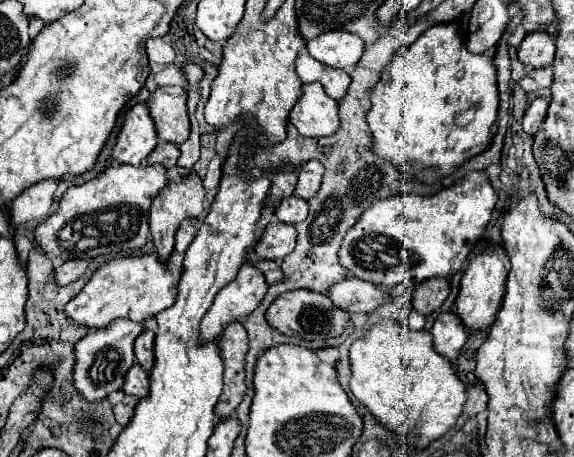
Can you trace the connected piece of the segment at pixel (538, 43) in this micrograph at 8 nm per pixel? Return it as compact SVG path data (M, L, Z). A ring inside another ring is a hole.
M533 32L527 34L517 52L519 62L529 68L545 68L553 64L555 58L555 38L547 32Z

